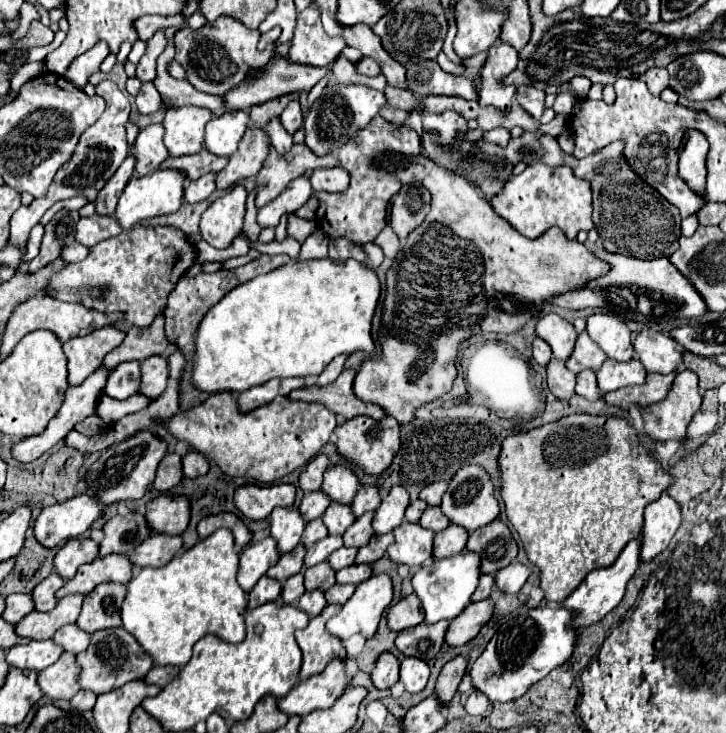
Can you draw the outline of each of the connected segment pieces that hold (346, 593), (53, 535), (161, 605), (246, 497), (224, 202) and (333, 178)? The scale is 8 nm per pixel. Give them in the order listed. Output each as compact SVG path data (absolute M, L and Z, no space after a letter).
M334 585L332 589L328 589L326 591L326 601L328 603L340 603L340 605L344 605L348 599L350 599L350 595L354 593L354 585Z
M88 493L52 507L44 507L34 521L36 541L42 547L52 549L68 539L80 537L78 531L86 531L100 517L100 513L100 503L96 503L96 499Z
M216 529L210 537L196 543L192 549L174 557L168 565L158 569L140 569L138 575L128 583L128 595L122 607L122 623L128 633L152 655L156 665L182 665L190 659L192 647L206 633L214 633L228 643L240 643L246 635L244 631L244 611L246 593L236 581L238 573L238 551L234 547L234 537L230 529Z
M292 483L276 485L244 485L236 489L234 503L244 517L260 521L266 519L274 507L292 507L296 487Z
M234 185L224 197L218 197L200 219L200 237L216 249L226 249L242 231L246 189Z
M342 167L312 171L310 185L312 191L328 191L328 193L344 191L344 187L348 187L348 173Z

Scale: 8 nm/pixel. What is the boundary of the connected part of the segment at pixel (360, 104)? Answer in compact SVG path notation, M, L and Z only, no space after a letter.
M332 85L324 89L322 97L314 101L314 105L308 111L308 117L304 121L304 131L306 131L306 145L316 153L316 155L326 155L332 153L336 155L338 149L362 127L366 127L372 119L372 115L378 115L382 105L386 103L386 97L382 91L376 91L366 85Z

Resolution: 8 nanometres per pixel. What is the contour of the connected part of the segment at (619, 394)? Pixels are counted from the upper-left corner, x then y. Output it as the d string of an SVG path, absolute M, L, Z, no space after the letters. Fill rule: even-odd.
M648 373L646 381L636 387L624 387L618 391L612 391L606 395L606 401L610 405L618 405L622 409L628 409L628 405L652 405L664 399L664 393L668 393L668 387L672 385L672 379L676 373Z

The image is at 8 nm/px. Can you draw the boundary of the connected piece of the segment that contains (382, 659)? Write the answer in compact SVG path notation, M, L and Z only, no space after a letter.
M388 651L382 653L372 671L374 685L378 689L390 689L394 683L398 683L398 669L400 669L400 661Z

